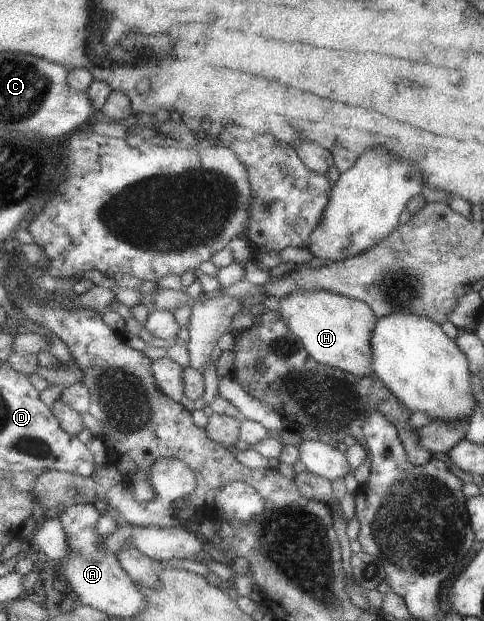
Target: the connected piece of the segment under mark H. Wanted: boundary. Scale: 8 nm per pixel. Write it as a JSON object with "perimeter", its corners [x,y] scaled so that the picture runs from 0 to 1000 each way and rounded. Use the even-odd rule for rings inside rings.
{"perimeter":[[[680,467],[605,470],[579,483],[579,506],[603,541],[655,583],[754,609],[779,605],[771,596],[771,531],[781,512],[754,485]]]}

